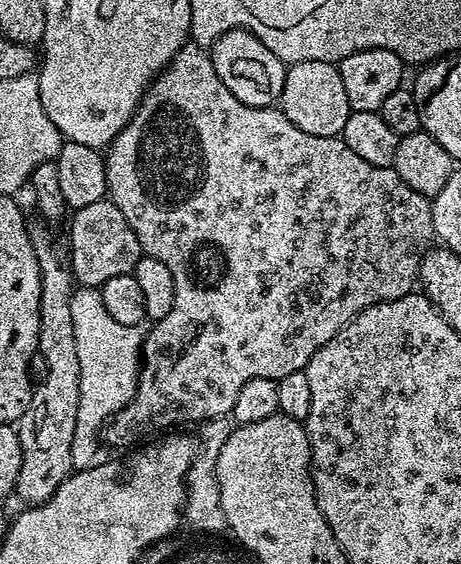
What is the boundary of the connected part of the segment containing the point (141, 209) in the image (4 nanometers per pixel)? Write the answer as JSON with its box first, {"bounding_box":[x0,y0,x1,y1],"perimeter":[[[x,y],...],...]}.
{"bounding_box":[104,43,435,450],"perimeter":[[[187,43],[180,47],[180,51],[176,51],[176,55],[166,64],[165,69],[151,81],[150,86],[146,89],[146,94],[140,99],[140,103],[136,107],[132,119],[123,127],[120,135],[116,135],[116,139],[110,142],[108,148],[105,150],[104,156],[106,159],[106,191],[109,200],[113,201],[116,207],[120,207],[120,215],[124,215],[124,219],[128,219],[128,227],[132,227],[132,231],[136,231],[136,239],[140,243],[143,254],[152,259],[160,259],[160,263],[164,263],[164,267],[168,267],[168,271],[172,271],[172,279],[176,283],[176,300],[172,303],[172,311],[168,311],[168,315],[164,315],[164,319],[153,322],[149,326],[151,328],[150,333],[148,329],[148,332],[145,334],[142,343],[142,360],[138,370],[136,395],[115,417],[110,418],[108,424],[105,426],[105,444],[107,441],[114,449],[127,448],[126,450],[129,450],[131,447],[137,446],[143,439],[146,439],[141,439],[141,437],[146,437],[149,433],[159,432],[158,434],[161,434],[163,431],[170,431],[175,427],[182,427],[178,425],[186,425],[189,421],[201,423],[211,421],[213,417],[225,417],[233,414],[236,395],[240,395],[240,387],[244,387],[244,383],[248,383],[248,379],[272,379],[273,381],[279,381],[284,375],[303,372],[308,362],[312,359],[312,355],[316,351],[320,351],[320,347],[324,347],[324,343],[328,343],[328,339],[335,337],[352,318],[360,315],[360,311],[364,311],[376,303],[400,299],[404,295],[412,292],[418,281],[419,260],[425,254],[426,250],[431,248],[432,242],[435,240],[431,198],[420,195],[420,191],[412,191],[412,187],[408,187],[408,183],[404,183],[404,179],[400,179],[400,175],[394,168],[376,167],[372,163],[366,162],[365,159],[360,159],[360,155],[356,155],[356,151],[352,151],[352,147],[344,144],[341,136],[321,137],[320,135],[308,135],[308,131],[300,131],[300,127],[293,125],[284,116],[281,108],[245,106],[220,81],[220,76],[216,75],[216,70],[212,65],[209,52],[201,45]]]}

